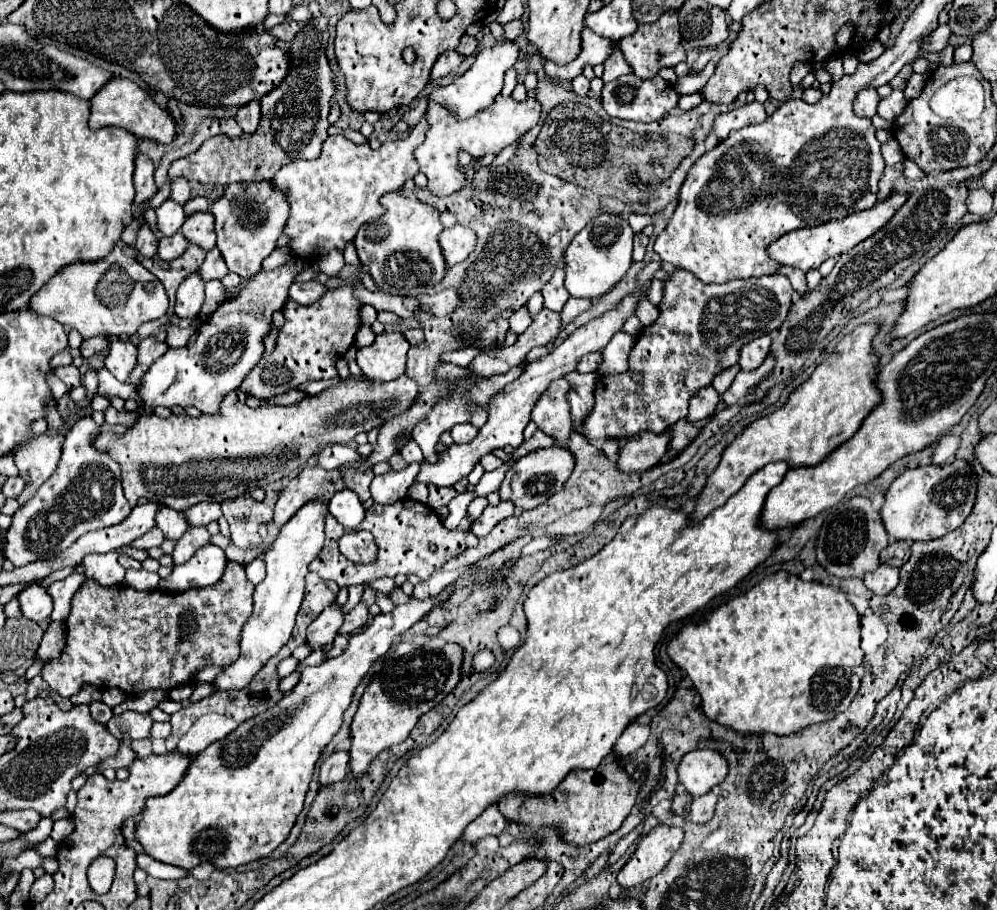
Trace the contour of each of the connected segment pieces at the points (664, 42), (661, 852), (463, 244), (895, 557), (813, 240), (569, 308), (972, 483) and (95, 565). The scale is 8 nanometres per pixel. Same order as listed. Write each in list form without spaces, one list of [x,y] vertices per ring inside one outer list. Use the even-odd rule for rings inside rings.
[[[670,10],[664,12],[662,18],[654,24],[640,24],[638,30],[632,36],[626,36],[620,40],[620,50],[624,58],[630,62],[634,68],[634,74],[640,78],[654,78],[660,68],[670,66],[674,68],[678,62],[686,58],[686,52],[682,48],[682,38],[680,38],[680,26],[678,26],[678,12]]]
[[[658,824],[650,834],[646,834],[636,852],[630,856],[626,866],[618,872],[618,882],[624,888],[632,888],[636,884],[646,882],[654,874],[658,874],[678,850],[684,840],[682,828],[670,828]]]
[[[456,224],[454,228],[446,228],[440,234],[440,246],[448,266],[464,262],[468,254],[474,250],[474,244],[476,244],[476,234],[460,224]]]
[[[892,542],[880,554],[882,564],[890,564],[890,566],[896,566],[896,568],[906,564],[908,558],[910,558],[910,544],[908,542]]]
[[[892,194],[886,200],[874,204],[872,208],[854,212],[842,220],[832,220],[832,222],[826,222],[826,224],[820,224],[814,228],[800,228],[800,230],[788,232],[786,236],[782,236],[774,244],[770,244],[768,252],[774,260],[778,260],[784,266],[794,266],[794,268],[808,272],[812,268],[818,268],[830,256],[840,256],[844,252],[850,252],[850,248],[854,248],[862,240],[870,238],[878,230],[882,230],[894,218],[894,214],[906,204],[906,200],[908,200],[908,194]]]
[[[570,298],[566,304],[564,304],[564,310],[562,310],[562,326],[570,324],[580,312],[584,310],[590,310],[592,308],[592,300],[578,300],[578,298]]]
[[[954,460],[944,466],[920,466],[906,470],[890,484],[880,516],[890,540],[930,542],[954,532],[966,522],[976,504],[976,492],[978,474],[966,460]]]
[[[118,552],[90,554],[82,562],[86,580],[94,580],[102,586],[118,586],[124,580],[126,570],[118,564]]]

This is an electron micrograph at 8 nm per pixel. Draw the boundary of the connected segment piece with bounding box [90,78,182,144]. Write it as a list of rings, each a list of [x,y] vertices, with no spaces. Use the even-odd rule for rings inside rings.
[[[124,78],[110,80],[110,84],[106,84],[106,88],[102,88],[102,92],[98,92],[98,96],[92,98],[90,128],[96,130],[102,126],[118,126],[130,130],[138,138],[148,138],[160,144],[170,144],[182,128],[170,110],[156,104],[154,98],[148,92],[144,92],[136,82]]]

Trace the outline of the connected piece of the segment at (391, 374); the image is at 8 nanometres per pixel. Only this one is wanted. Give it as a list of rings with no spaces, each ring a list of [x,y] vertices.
[[[384,332],[376,336],[374,344],[358,350],[356,362],[366,378],[390,382],[404,374],[408,350],[410,344],[400,332]]]

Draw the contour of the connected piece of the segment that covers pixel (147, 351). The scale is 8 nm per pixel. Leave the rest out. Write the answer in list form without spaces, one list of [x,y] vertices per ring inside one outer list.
[[[148,336],[144,338],[140,344],[138,344],[138,364],[136,368],[130,372],[130,384],[134,386],[140,386],[142,384],[142,376],[148,372],[148,368],[162,356],[166,354],[168,346],[164,342],[156,342],[154,336]]]

